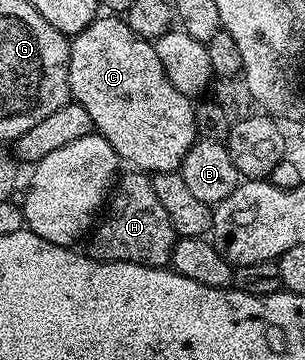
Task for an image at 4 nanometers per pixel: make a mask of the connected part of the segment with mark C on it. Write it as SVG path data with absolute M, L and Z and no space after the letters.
M98 16L83 32L72 35L69 44L69 93L72 101L87 108L93 129L104 137L117 153L122 163L130 162L130 167L141 172L172 174L180 171L183 156L192 148L199 135L195 124L194 103L180 94L167 80L159 56L148 38L140 38L125 23L121 16Z

